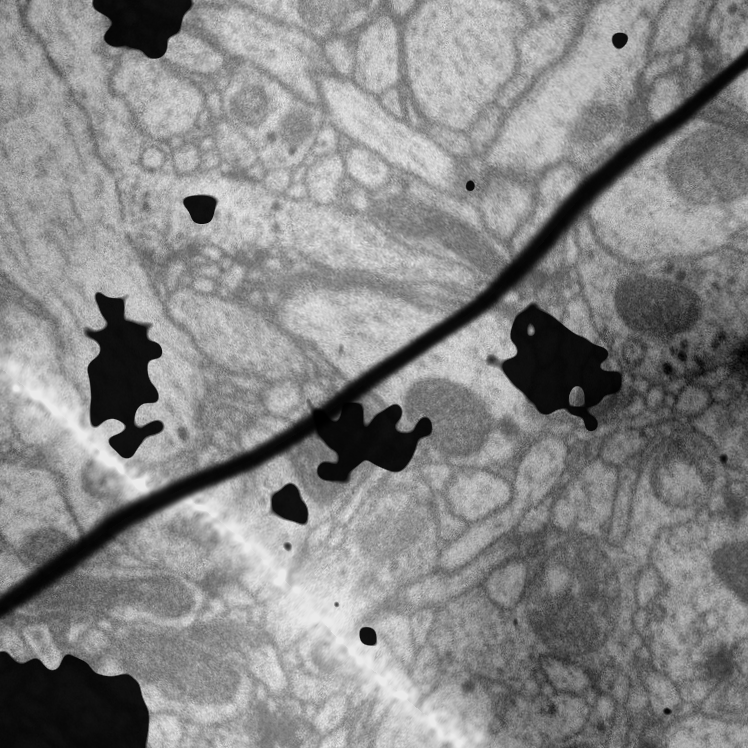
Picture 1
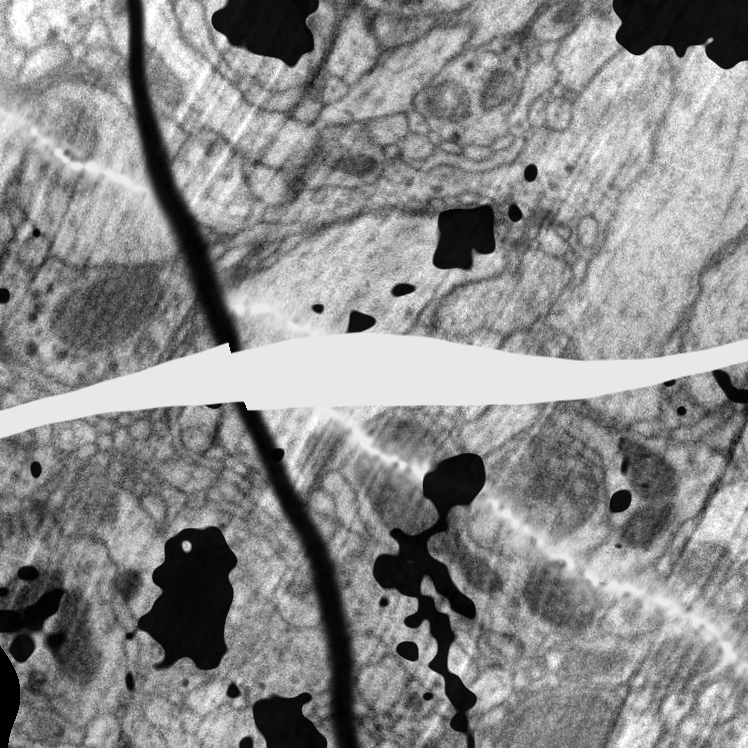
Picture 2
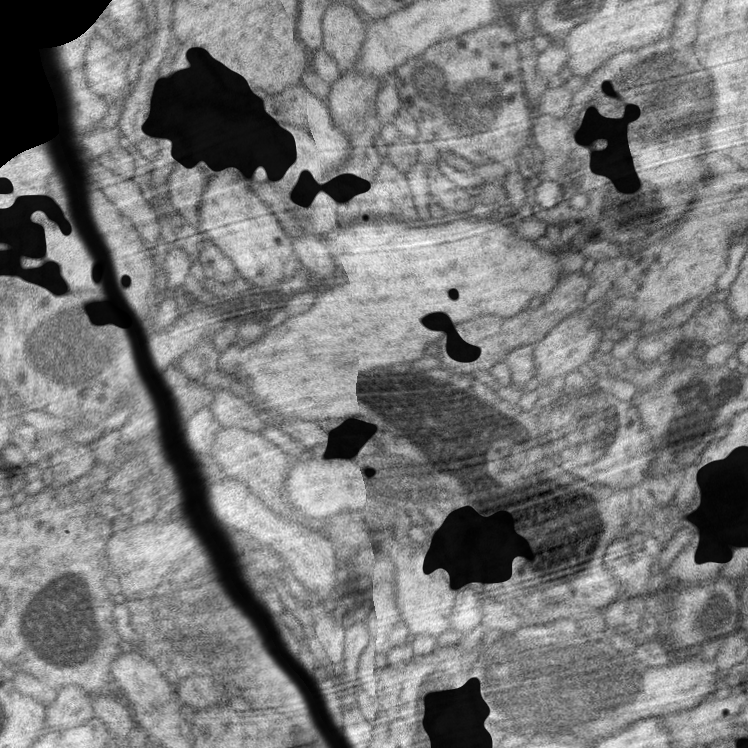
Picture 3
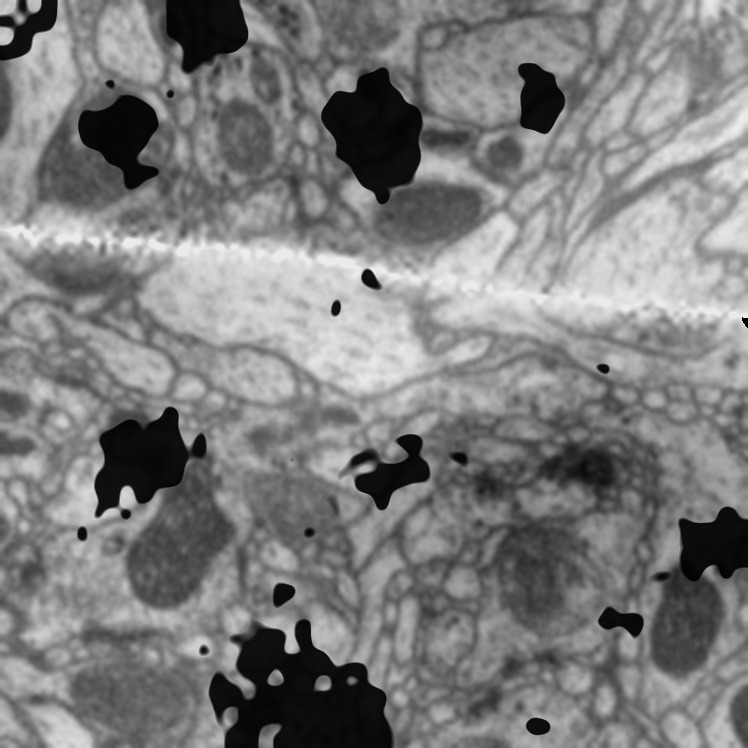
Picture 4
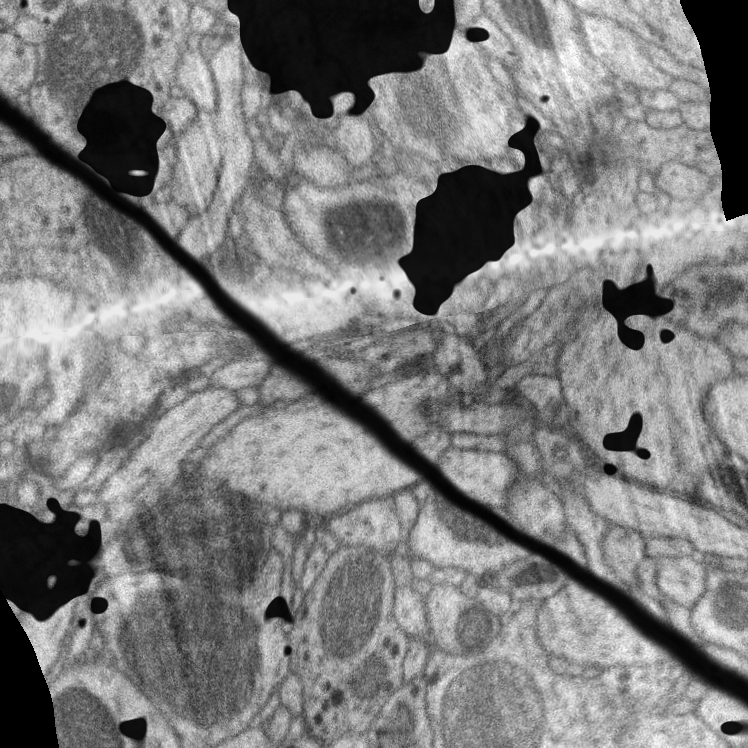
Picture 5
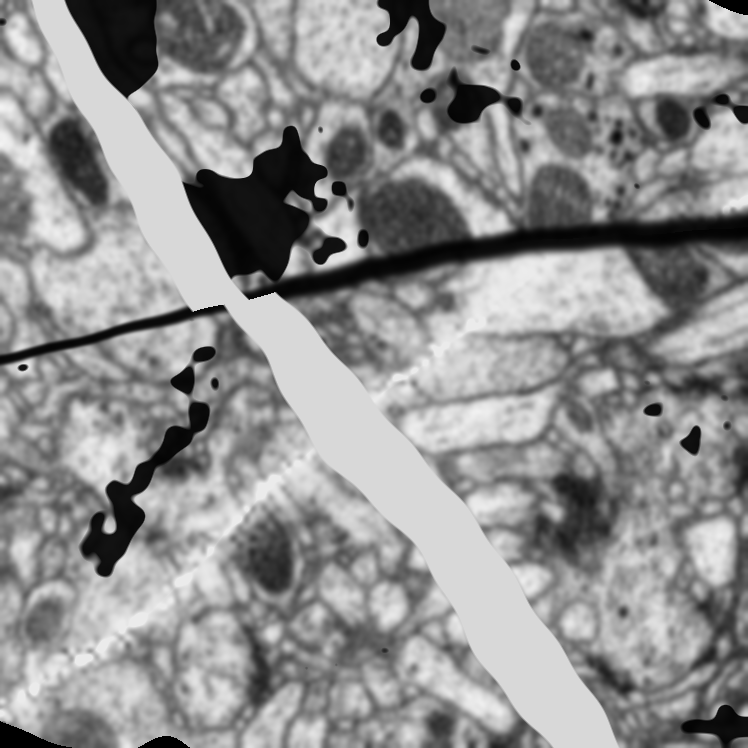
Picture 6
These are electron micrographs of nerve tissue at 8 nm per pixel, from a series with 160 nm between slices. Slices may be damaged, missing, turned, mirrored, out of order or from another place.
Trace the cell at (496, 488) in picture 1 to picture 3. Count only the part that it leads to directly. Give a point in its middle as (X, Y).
(319, 488)

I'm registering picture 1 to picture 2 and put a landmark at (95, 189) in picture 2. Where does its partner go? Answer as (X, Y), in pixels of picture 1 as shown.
(686, 207)

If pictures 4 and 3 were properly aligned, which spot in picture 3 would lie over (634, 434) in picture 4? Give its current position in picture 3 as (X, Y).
(128, 476)

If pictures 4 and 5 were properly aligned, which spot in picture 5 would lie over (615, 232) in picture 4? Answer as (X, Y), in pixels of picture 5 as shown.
(651, 470)

